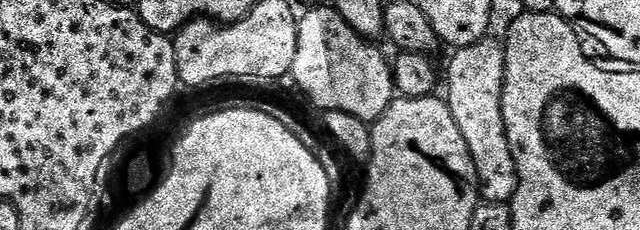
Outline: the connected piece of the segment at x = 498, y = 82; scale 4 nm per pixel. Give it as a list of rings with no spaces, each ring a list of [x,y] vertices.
[[[485,40],[453,53],[446,101],[472,153],[483,201],[508,204],[516,197],[520,175],[516,171],[516,157],[512,154],[504,123],[504,83],[508,80],[508,59],[505,47],[492,41]]]

